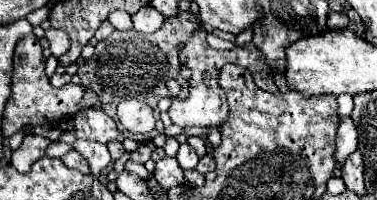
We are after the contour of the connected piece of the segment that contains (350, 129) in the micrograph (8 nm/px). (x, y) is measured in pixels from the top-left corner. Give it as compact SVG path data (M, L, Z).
M343 117L337 131L337 161L345 161L357 149L357 129L351 117Z

